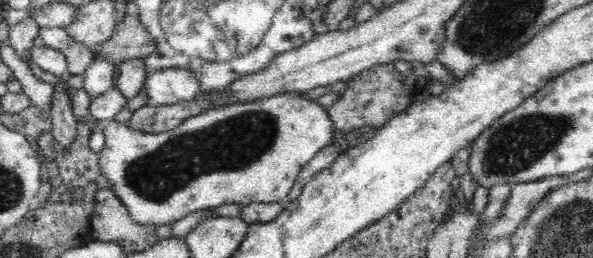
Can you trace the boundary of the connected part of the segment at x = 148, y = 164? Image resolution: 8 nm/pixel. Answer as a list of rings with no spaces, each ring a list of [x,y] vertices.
[[[84,88],[79,90],[71,90],[67,92],[71,108],[77,118],[84,118],[89,123],[92,131],[100,130],[105,135],[105,147],[101,151],[100,160],[100,172],[107,178],[109,184],[111,184],[112,191],[119,197],[119,200],[128,207],[130,217],[141,224],[172,224],[181,220],[187,214],[193,214],[197,210],[207,210],[217,208],[217,206],[223,206],[223,204],[239,204],[242,206],[251,204],[252,202],[281,202],[288,203],[289,190],[293,188],[299,172],[303,170],[303,166],[306,166],[308,162],[315,158],[315,154],[322,148],[332,144],[333,136],[335,136],[335,125],[329,117],[329,111],[325,106],[317,103],[317,100],[313,98],[307,98],[306,94],[294,94],[293,92],[287,92],[287,94],[277,94],[277,96],[271,96],[271,98],[263,98],[263,100],[257,100],[253,102],[244,103],[229,103],[220,107],[213,107],[212,109],[203,111],[198,115],[193,115],[191,118],[185,119],[180,122],[175,128],[171,130],[161,131],[160,133],[153,133],[149,131],[133,130],[123,122],[117,122],[113,120],[99,120],[95,119],[91,113],[89,113],[89,104],[91,98],[87,95]]]

